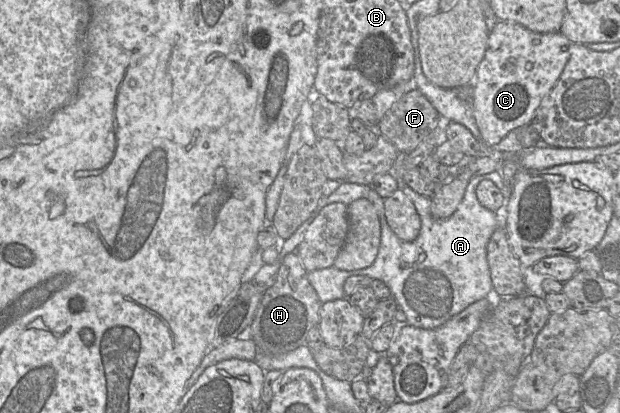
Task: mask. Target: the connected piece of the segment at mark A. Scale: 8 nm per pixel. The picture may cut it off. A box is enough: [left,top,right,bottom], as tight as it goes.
[275,171,511,329]

